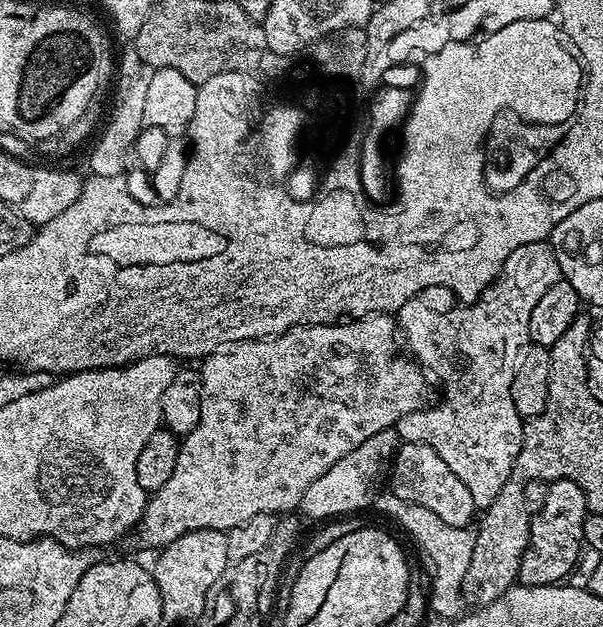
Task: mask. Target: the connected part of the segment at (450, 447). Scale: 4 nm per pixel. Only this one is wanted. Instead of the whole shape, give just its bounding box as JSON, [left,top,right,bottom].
[396,241,562,511]

